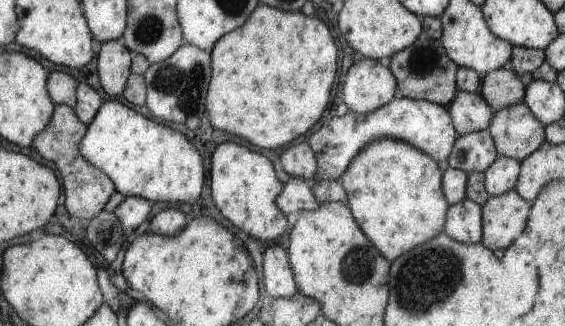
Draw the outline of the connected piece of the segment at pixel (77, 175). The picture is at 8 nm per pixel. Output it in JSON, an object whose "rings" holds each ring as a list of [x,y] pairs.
{"rings":[[[58,104],[55,114],[45,130],[36,134],[32,142],[33,148],[45,158],[47,162],[55,164],[64,184],[65,209],[70,216],[85,220],[94,219],[99,214],[99,208],[107,202],[107,198],[115,192],[113,181],[104,174],[104,171],[87,162],[79,153],[80,142],[87,133],[88,125],[76,114],[73,107]]]}

